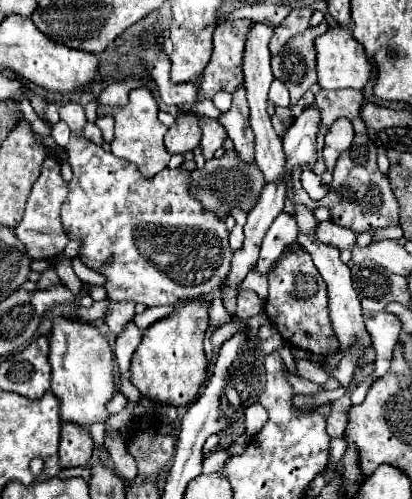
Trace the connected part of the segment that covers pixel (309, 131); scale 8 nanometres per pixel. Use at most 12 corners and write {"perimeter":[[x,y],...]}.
{"perimeter":[[307,107],[283,135],[289,175],[315,163],[319,111]]}

